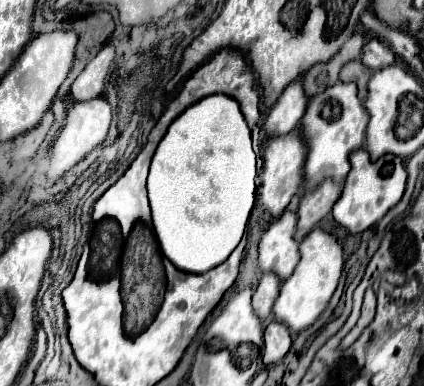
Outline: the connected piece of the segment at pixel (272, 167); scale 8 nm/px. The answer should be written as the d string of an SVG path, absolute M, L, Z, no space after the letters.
M298 129L284 135L284 137L274 137L266 143L264 167L262 167L262 175L260 175L262 177L260 203L272 217L280 217L284 213L284 209L288 207L292 195L296 195L298 189L302 187L304 159L306 159L306 143L302 143L302 137L298 135Z

